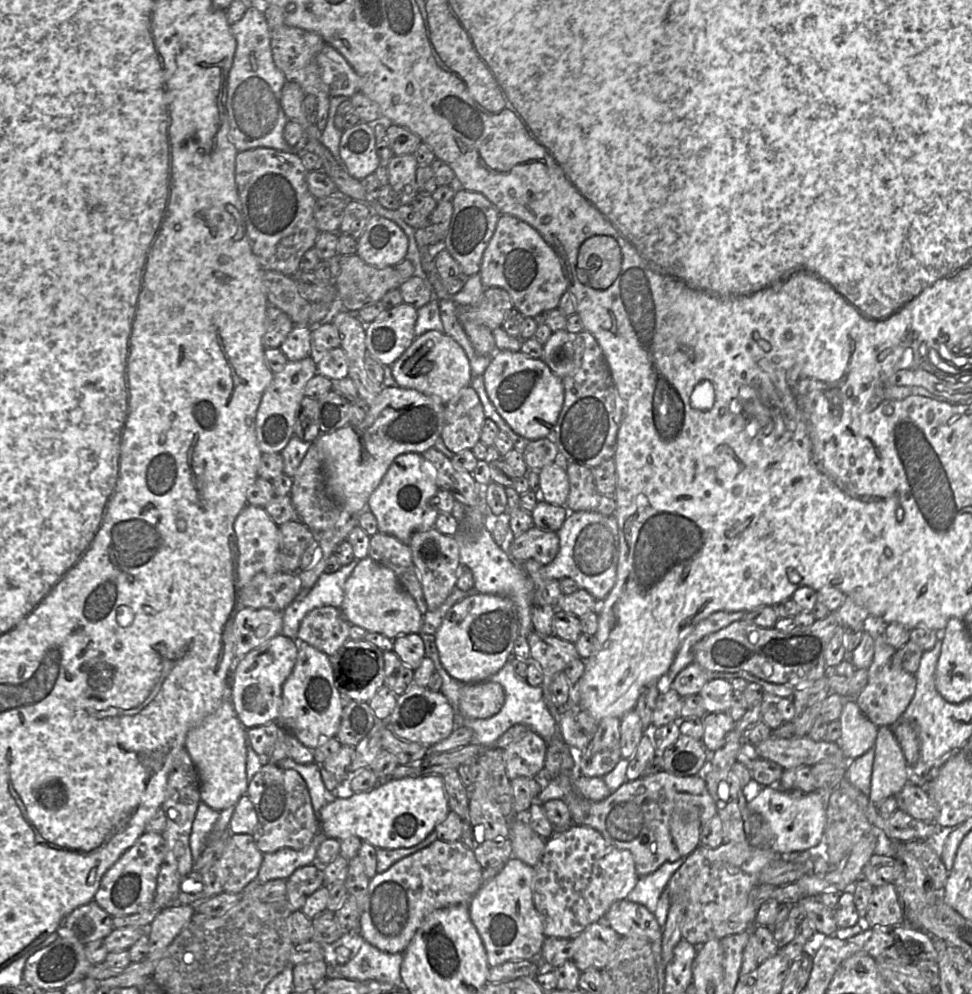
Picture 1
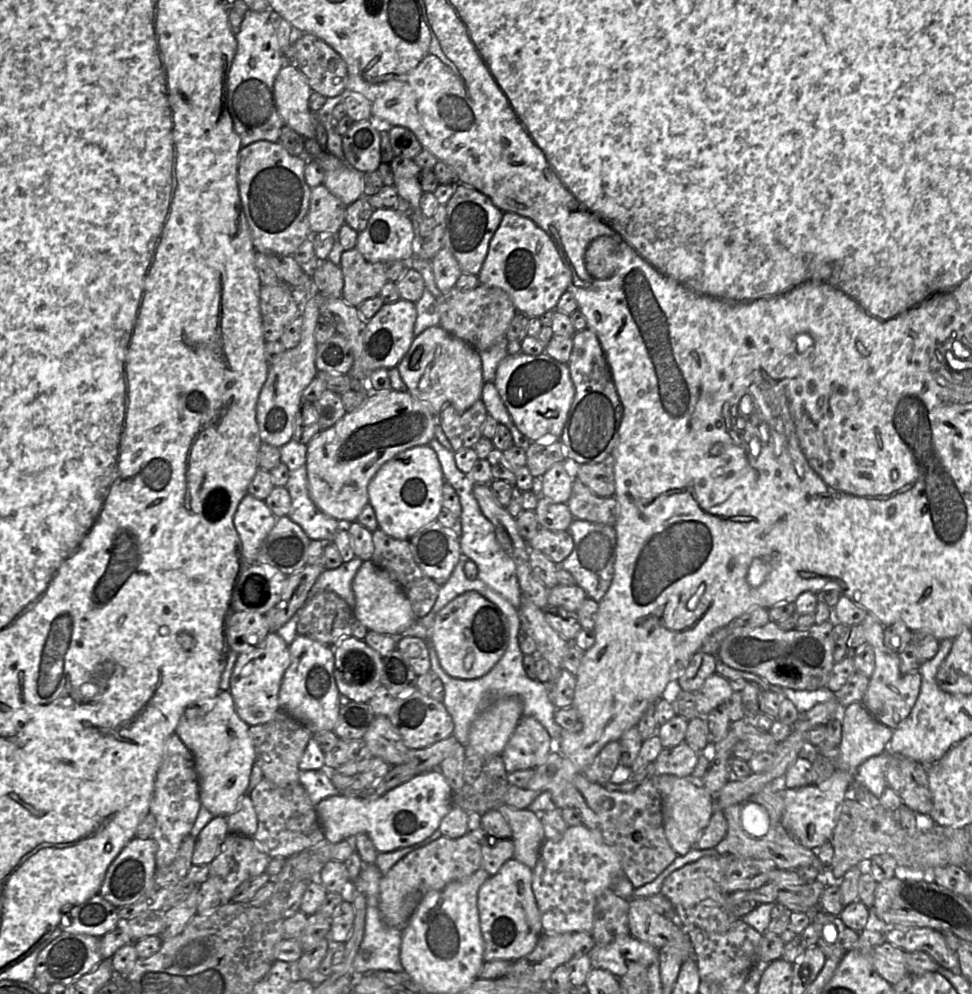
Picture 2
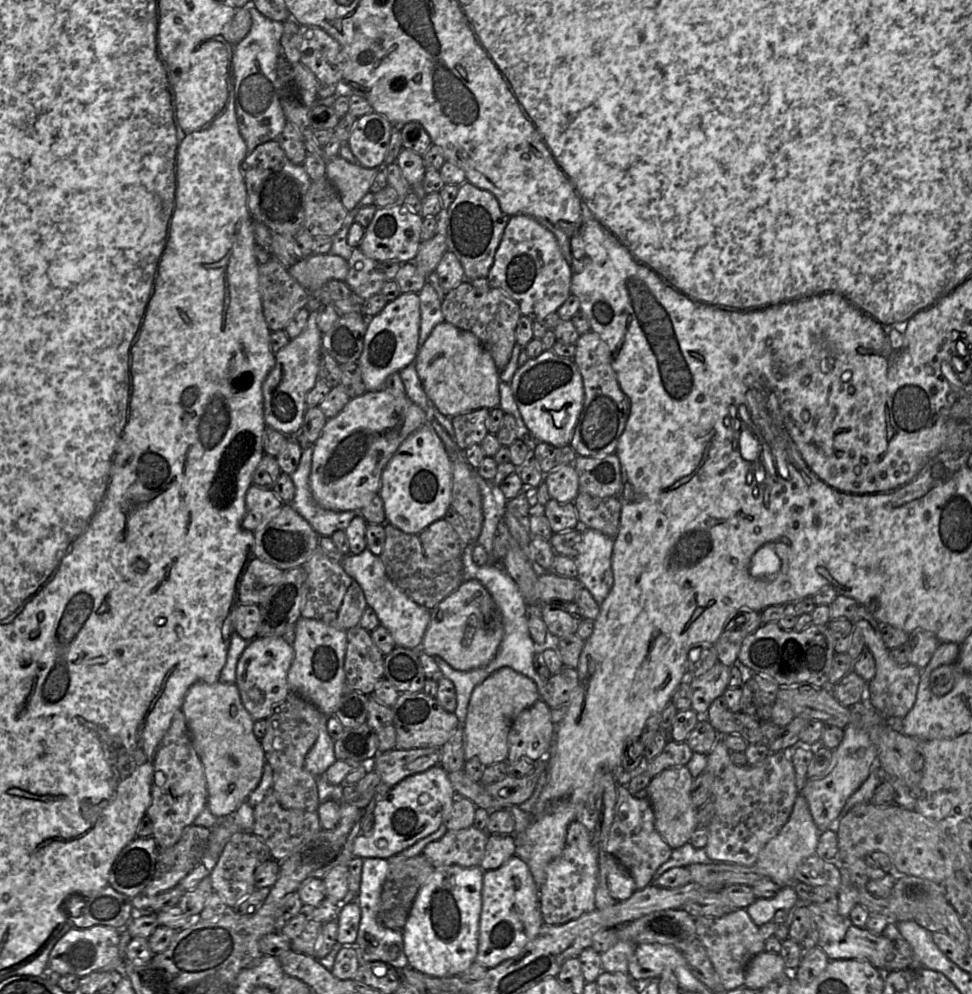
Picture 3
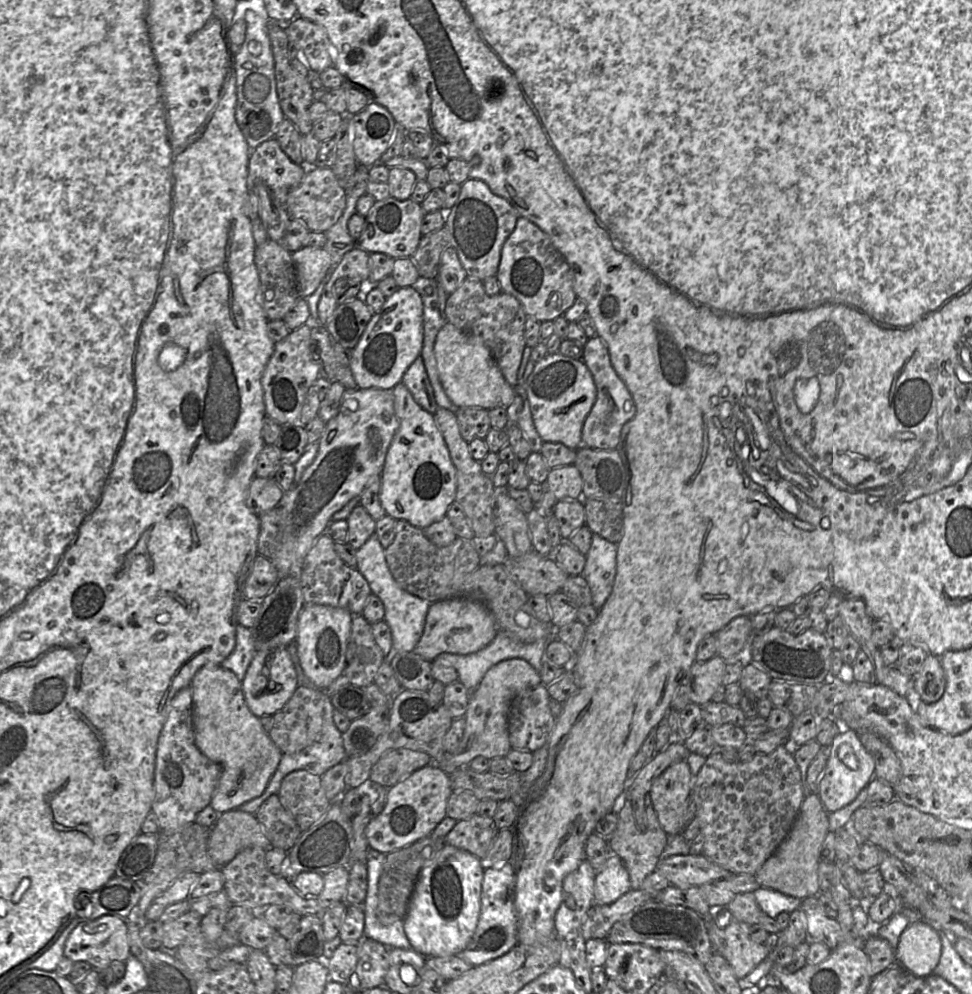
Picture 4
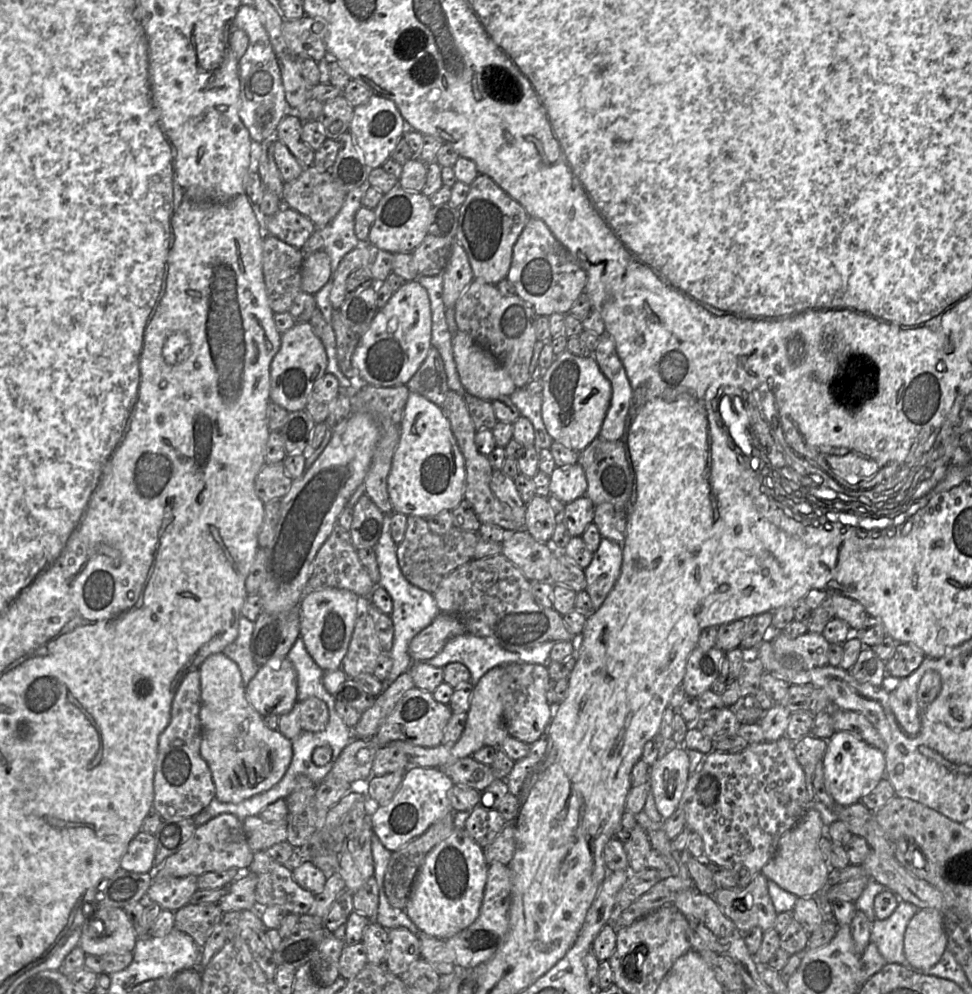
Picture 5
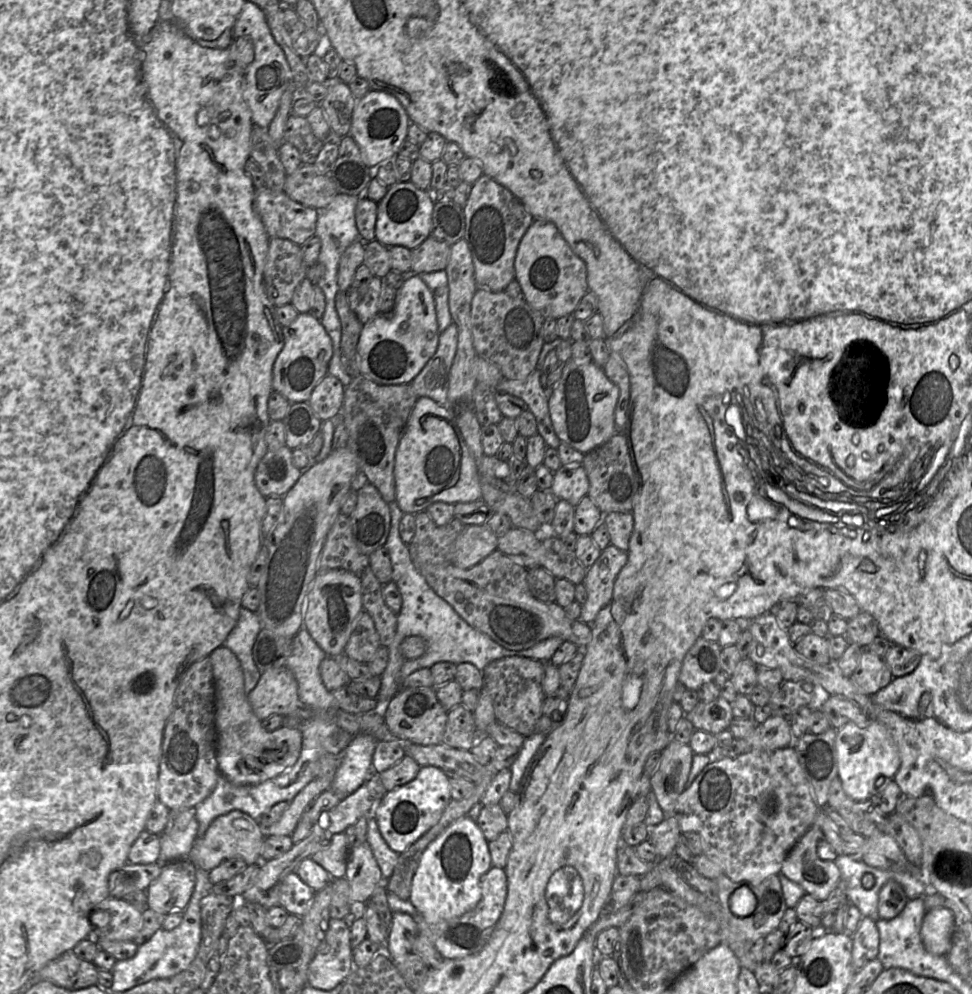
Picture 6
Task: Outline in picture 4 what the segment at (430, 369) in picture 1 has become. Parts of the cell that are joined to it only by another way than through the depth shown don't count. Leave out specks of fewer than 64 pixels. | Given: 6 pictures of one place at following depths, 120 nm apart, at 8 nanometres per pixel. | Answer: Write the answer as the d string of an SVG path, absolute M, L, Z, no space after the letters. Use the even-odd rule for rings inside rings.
M447 321L436 336L433 350L441 385L455 406L488 410L507 408L513 401L514 387L506 381L490 349L479 336L464 332Z

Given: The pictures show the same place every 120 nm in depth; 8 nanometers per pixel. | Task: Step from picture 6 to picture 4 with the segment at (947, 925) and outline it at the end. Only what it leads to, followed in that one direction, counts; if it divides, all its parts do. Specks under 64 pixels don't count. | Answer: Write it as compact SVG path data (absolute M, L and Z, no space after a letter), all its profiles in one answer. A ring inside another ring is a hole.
M923 919L911 922L900 936L896 962L917 977L931 975L942 951L940 931Z

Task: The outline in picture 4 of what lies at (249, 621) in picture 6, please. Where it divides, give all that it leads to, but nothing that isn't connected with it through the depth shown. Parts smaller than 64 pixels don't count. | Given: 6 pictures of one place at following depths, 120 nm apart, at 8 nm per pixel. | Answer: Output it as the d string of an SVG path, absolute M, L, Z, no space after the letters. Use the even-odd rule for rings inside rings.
M237 624L235 647L230 655L221 662L221 666L232 671L241 682L255 654L255 646L250 629Z

